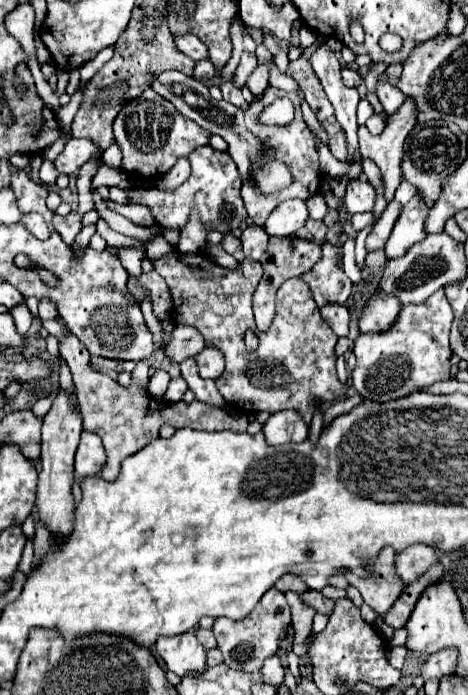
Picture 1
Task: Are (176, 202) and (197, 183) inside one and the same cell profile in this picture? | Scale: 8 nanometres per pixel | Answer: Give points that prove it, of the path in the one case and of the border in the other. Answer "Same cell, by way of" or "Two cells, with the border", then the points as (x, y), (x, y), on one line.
Same cell, by way of (185, 194)

